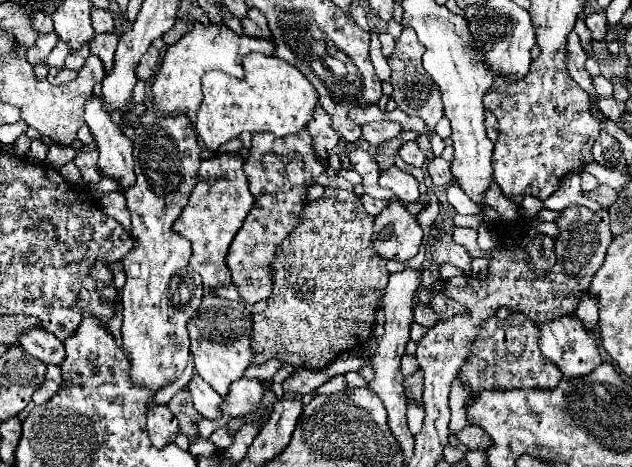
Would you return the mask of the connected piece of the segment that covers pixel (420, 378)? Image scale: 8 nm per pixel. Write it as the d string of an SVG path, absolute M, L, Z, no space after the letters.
M416 370L408 378L404 378L404 388L406 388L406 398L418 406L422 406L422 388L424 388L424 372Z

